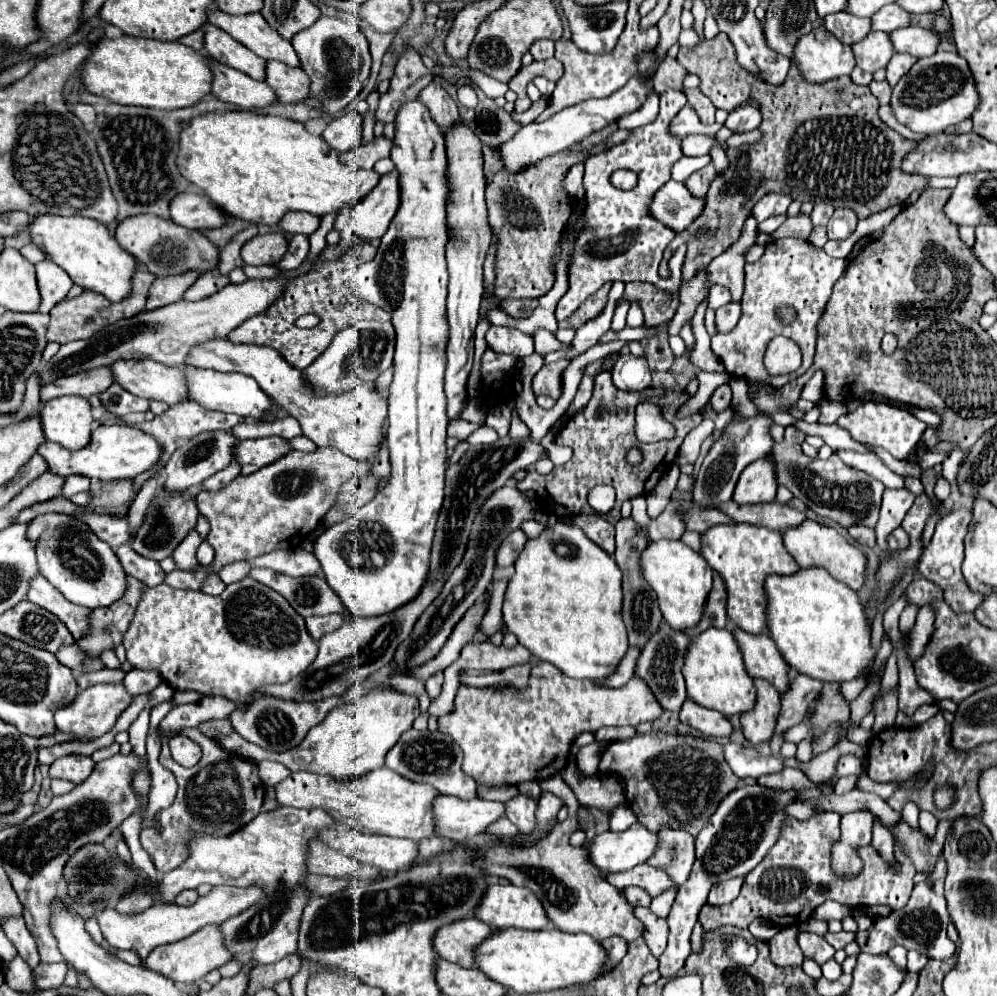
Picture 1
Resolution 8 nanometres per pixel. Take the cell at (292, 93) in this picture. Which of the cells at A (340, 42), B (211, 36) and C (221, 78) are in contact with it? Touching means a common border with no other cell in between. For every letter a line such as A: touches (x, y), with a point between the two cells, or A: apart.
A: touches (309, 79)
B: touches (265, 70)
C: touches (272, 89)

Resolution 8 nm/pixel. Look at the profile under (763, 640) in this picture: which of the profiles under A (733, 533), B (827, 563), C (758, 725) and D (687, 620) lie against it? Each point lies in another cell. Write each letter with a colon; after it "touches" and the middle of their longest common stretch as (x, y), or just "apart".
A: touches (749, 633)
B: apart
C: touches (769, 683)
D: apart

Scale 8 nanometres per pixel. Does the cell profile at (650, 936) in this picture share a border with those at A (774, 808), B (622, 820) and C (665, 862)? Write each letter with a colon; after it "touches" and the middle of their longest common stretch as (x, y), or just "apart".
A: touches (667, 938)
B: apart
C: apart

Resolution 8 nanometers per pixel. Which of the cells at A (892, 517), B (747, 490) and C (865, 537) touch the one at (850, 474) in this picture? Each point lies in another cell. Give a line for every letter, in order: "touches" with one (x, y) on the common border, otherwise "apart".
A: touches (880, 507)
B: touches (774, 470)
C: touches (860, 525)

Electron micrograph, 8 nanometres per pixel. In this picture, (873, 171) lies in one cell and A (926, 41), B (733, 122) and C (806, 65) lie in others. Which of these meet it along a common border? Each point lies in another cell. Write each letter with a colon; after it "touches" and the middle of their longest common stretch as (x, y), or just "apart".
A: apart
B: touches (758, 106)
C: touches (814, 81)

